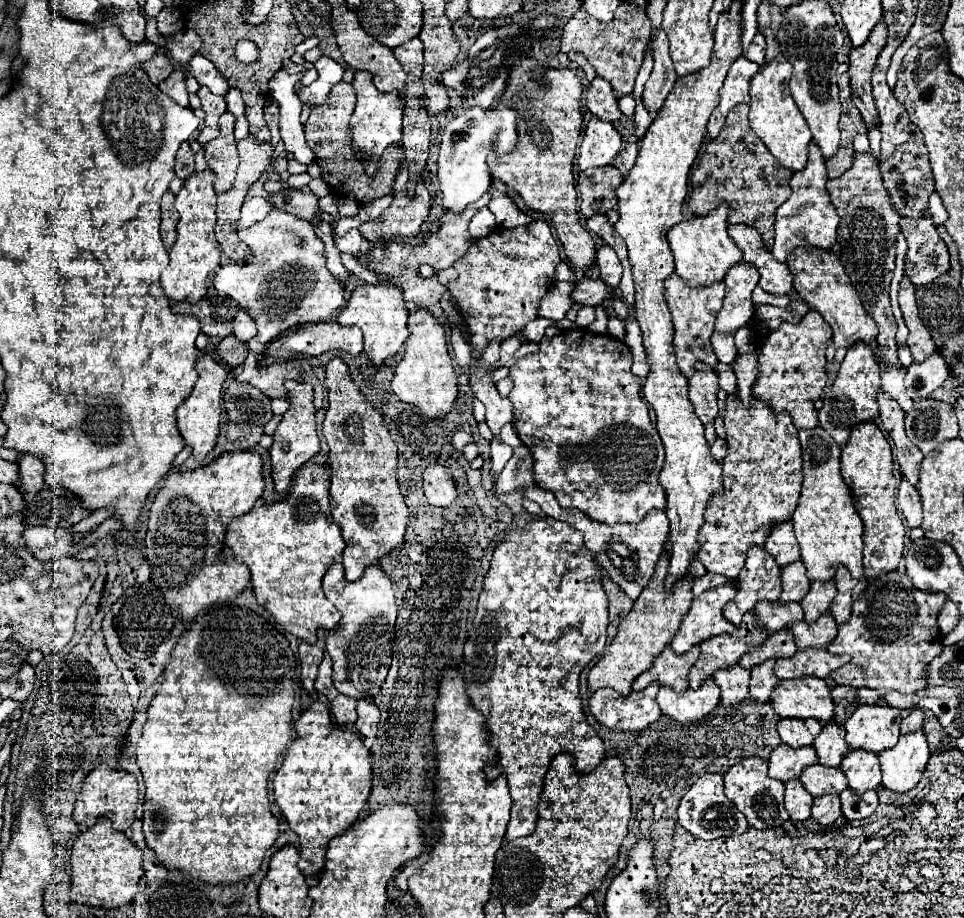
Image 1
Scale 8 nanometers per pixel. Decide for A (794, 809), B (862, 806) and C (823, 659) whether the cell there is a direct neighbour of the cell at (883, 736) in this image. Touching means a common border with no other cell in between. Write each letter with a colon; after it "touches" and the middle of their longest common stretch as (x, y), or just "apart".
A: apart
B: apart
C: apart

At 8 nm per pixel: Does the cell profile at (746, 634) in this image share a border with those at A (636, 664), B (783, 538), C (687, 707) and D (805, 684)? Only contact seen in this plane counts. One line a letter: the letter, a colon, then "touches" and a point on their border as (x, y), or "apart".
A: apart
B: apart
C: touches (701, 684)
D: apart

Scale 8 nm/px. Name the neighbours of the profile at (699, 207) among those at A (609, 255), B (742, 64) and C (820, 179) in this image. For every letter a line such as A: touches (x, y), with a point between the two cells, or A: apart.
A: apart
B: touches (727, 114)
C: touches (777, 208)

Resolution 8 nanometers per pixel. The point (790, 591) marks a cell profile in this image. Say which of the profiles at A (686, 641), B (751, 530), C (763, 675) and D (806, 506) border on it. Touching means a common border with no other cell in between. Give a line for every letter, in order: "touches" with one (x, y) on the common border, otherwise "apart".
A: apart
B: apart
C: apart
D: touches (805, 569)

